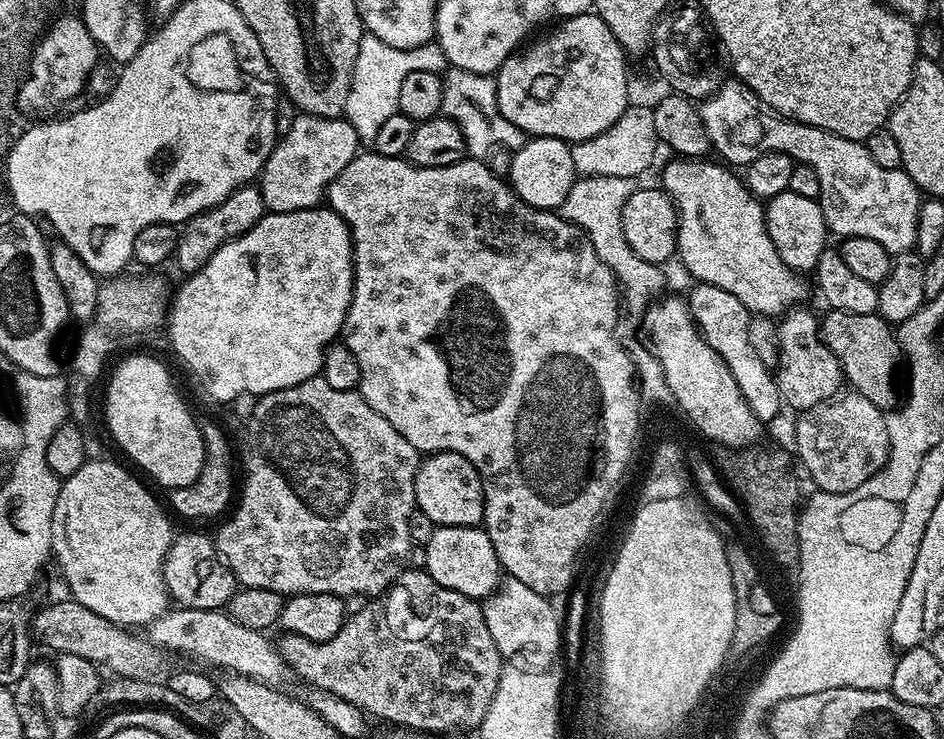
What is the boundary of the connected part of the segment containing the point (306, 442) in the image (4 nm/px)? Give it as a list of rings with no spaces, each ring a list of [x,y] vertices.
[[[313,378],[259,397],[253,416],[246,422],[246,428],[248,453],[244,456],[244,489],[241,492],[239,489],[236,513],[234,508],[231,515],[223,521],[225,524],[214,532],[216,551],[220,553],[220,558],[227,564],[228,569],[235,574],[237,585],[279,592],[285,598],[298,594],[334,594],[351,598],[360,596],[363,592],[365,597],[375,598],[388,591],[400,573],[405,571],[407,564],[404,563],[408,560],[408,551],[413,551],[414,548],[408,519],[412,512],[417,511],[414,482],[420,468],[421,453],[417,452],[414,446],[410,446],[410,442],[406,442],[406,438],[402,438],[402,434],[398,434],[394,426],[390,426],[385,416],[371,408],[359,391],[334,390],[334,386],[330,386],[330,382],[323,378]]]

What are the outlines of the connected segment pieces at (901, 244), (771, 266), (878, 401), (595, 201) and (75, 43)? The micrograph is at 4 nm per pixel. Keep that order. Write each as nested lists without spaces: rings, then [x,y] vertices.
[[[735,78],[725,79],[718,91],[713,96],[707,97],[699,105],[700,117],[706,126],[706,134],[710,138],[715,155],[721,161],[729,165],[747,166],[767,152],[781,152],[792,157],[793,161],[807,164],[814,170],[820,187],[820,209],[824,220],[828,223],[829,233],[837,237],[861,236],[862,238],[874,238],[881,246],[893,254],[913,251],[916,247],[916,231],[918,230],[918,210],[922,193],[916,183],[911,180],[899,167],[894,170],[886,170],[870,158],[867,143],[842,138],[833,132],[822,130],[818,126],[803,124],[797,120],[791,120],[789,116],[781,116],[773,112],[768,105],[763,104],[756,95],[746,87],[741,80]]]
[[[672,158],[665,166],[662,188],[671,196],[677,210],[676,256],[693,276],[693,281],[713,284],[734,294],[738,302],[748,307],[749,313],[783,317],[789,310],[805,303],[808,288],[800,281],[803,279],[778,258],[778,250],[774,250],[774,242],[770,242],[770,234],[764,225],[764,204],[753,196],[743,179],[731,171],[735,172],[712,158]]]
[[[839,310],[825,311],[825,316],[818,324],[820,339],[825,346],[840,359],[840,368],[844,371],[844,380],[852,383],[851,387],[860,395],[870,398],[874,406],[882,410],[892,410],[897,407],[896,402],[896,367],[902,364],[902,349],[900,341],[894,335],[893,325],[889,324],[878,314],[854,314],[853,312],[841,312]]]
[[[581,175],[574,182],[574,186],[570,186],[570,194],[566,194],[566,202],[562,202],[559,208],[559,215],[565,220],[569,220],[571,224],[576,224],[584,229],[584,233],[588,236],[590,242],[593,243],[597,256],[610,268],[616,276],[616,282],[619,284],[619,291],[622,293],[622,308],[626,316],[632,320],[643,321],[645,313],[648,312],[650,305],[653,303],[656,291],[664,284],[664,276],[661,265],[651,264],[642,258],[638,258],[638,254],[634,254],[634,250],[630,250],[630,242],[626,242],[626,234],[622,234],[622,206],[626,206],[626,198],[630,198],[630,194],[635,192],[638,187],[637,181],[633,178],[606,178],[605,176],[585,176]]]
[[[64,20],[64,23],[56,25],[56,31],[52,32],[48,40],[44,41],[43,48],[37,52],[36,63],[33,64],[31,80],[25,84],[23,101],[19,107],[23,111],[40,114],[44,104],[53,107],[53,101],[74,101],[76,90],[84,80],[88,68],[98,64],[98,45],[86,26],[81,27],[74,20]]]

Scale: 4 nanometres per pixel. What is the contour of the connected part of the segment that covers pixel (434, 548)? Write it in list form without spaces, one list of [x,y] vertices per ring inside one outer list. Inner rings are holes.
[[[437,526],[430,542],[423,545],[422,552],[424,552],[423,567],[432,575],[434,582],[449,587],[450,590],[458,591],[460,594],[468,595],[472,600],[483,601],[500,586],[502,569],[498,562],[498,554],[494,554],[494,546],[483,527]]]

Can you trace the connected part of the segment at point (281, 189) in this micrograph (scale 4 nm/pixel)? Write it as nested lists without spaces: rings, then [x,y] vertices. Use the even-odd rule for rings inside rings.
[[[307,114],[297,117],[285,132],[283,129],[258,177],[258,187],[268,212],[297,212],[317,207],[325,199],[330,182],[350,166],[362,144],[348,120]]]

